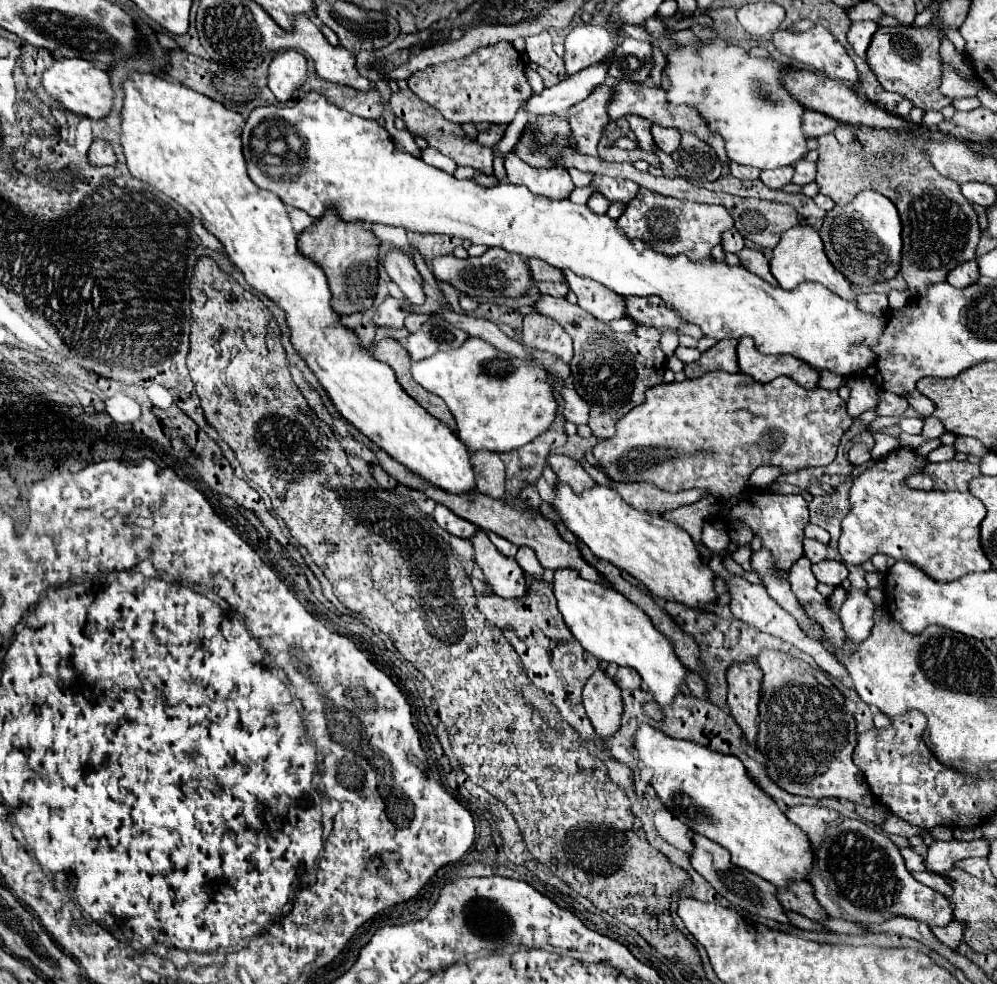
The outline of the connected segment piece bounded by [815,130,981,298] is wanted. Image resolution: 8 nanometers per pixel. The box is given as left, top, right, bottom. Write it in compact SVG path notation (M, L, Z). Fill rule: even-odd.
M869 130L869 134L865 134L865 138L853 140L851 146L841 146L833 134L825 134L819 138L817 152L819 152L819 160L817 160L815 182L819 186L819 192L829 196L837 206L845 206L845 204L853 202L853 198L861 190L869 190L869 188L887 196L897 206L901 220L903 220L901 274L903 274L903 278L907 282L907 290L911 292L913 298L925 296L931 284L945 282L951 268L955 268L957 264L963 264L965 260L975 258L977 242L981 236L981 228L977 224L977 212L963 198L959 184L937 174L933 170L933 166L929 166L929 160L925 158L925 154L917 154L917 150L905 150L905 146L901 146L901 142L893 142L893 138L889 138L889 134L885 134L883 130ZM911 216L915 220L917 220L917 216L931 216L931 224L927 222L927 218L923 218L925 224L913 224Z

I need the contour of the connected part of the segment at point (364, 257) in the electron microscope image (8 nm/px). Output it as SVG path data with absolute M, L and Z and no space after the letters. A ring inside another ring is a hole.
M325 214L325 218L321 218L321 222L315 222L311 228L307 228L301 236L299 236L299 252L313 260L327 276L329 288L331 288L331 306L337 314L353 314L353 312L365 312L367 308L373 306L373 298L375 298L375 288L377 288L377 238L365 230L363 222L341 222L341 218L337 218L337 214Z

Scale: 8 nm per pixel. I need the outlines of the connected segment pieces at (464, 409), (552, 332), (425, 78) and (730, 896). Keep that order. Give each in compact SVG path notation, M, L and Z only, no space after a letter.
M467 338L465 344L455 350L437 352L425 360L413 362L411 372L425 390L439 396L447 404L451 416L455 418L455 434L471 452L511 452L515 448L521 448L543 434L555 418L557 402L551 394L547 370L541 364L527 364L511 358L509 354L501 354L481 338Z
M537 314L523 318L523 344L527 348L547 350L563 362L569 362L573 358L573 344L569 334L565 334L557 322L549 322Z
M497 42L493 46L481 46L473 54L461 60L449 60L437 66L427 66L407 80L413 94L423 102L437 108L447 120L465 122L493 122L511 124L519 106L533 94L531 84L525 78L525 62L511 42Z
M693 834L693 852L691 852L691 864L693 868L715 888L717 894L721 894L723 898L727 898L733 906L741 906L743 910L747 910L749 914L761 916L761 918L771 918L777 922L787 922L785 918L785 910L781 908L781 904L775 898L775 886L769 884L767 880L735 866L731 862L731 856L725 848L721 848L719 844L715 844L713 840L701 836L701 834Z

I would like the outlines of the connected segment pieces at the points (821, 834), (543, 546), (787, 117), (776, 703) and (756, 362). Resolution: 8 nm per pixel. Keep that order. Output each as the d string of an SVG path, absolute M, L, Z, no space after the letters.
M789 806L785 816L809 838L815 856L809 884L831 918L879 924L893 916L907 916L925 922L929 928L953 922L951 902L909 874L899 848L887 834L871 828L863 820L841 816L837 810L823 806Z
M369 444L369 448L371 448L371 452L375 454L373 462L377 462L377 464L379 464L391 478L395 478L399 484L423 492L427 498L435 500L437 504L443 504L443 506L447 506L449 510L453 510L459 518L465 518L465 520L473 522L475 526L479 526L479 528L483 528L483 530L491 530L491 532L495 532L495 534L499 534L501 538L513 542L515 546L529 546L529 548L533 548L535 554L537 554L537 558L539 558L539 562L541 562L541 566L543 566L545 570L573 568L573 570L579 570L579 574L581 574L583 578L593 578L593 580L597 580L597 582L605 582L605 580L601 578L601 574L599 574L595 568L591 568L591 566L583 560L583 556L581 556L581 552L577 550L577 546L567 544L567 542L559 536L557 528L555 528L549 520L545 520L543 516L529 518L515 502L495 500L495 498L489 498L489 496L479 494L479 492L477 492L477 494L469 494L469 498L457 498L457 494L445 494L445 490L437 490L437 486L429 486L429 482L425 482L423 478L417 478L415 474L409 474L409 470L405 470L405 466L401 466L397 460L393 460L393 458L389 458L385 452L381 452L379 446Z
M721 38L703 40L701 48L691 46L677 46L675 52L669 54L669 78L671 86L667 90L667 98L671 104L689 104L701 110L701 116L709 122L711 130L717 130L727 148L729 160L737 164L749 164L759 170L791 166L805 158L805 138L801 134L801 116L805 108L795 102L785 88L781 86L781 72L785 70L773 58L751 58L743 48L725 42Z
M761 650L757 656L757 664L763 672L761 700L759 700L759 734L757 746L765 758L765 766L769 776L789 794L811 796L811 798L845 798L855 804L873 806L875 798L861 774L861 770L853 762L853 750L857 746L855 734L855 718L845 708L843 694L831 682L831 676L823 670L811 668L807 662L779 650Z
M741 338L737 346L737 358L741 372L753 376L757 382L771 382L777 376L789 376L803 388L815 388L817 386L817 370L811 368L807 362L801 362L793 356L767 356L761 354L753 338Z

